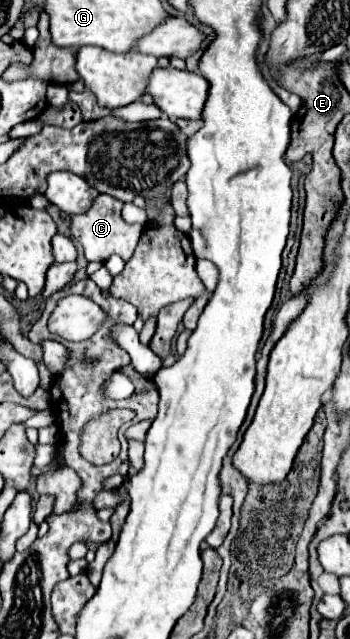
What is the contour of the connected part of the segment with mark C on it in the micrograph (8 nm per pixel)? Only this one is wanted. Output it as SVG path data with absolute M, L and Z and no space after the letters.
M98 194L96 200L92 202L90 210L70 218L72 238L76 242L80 242L80 246L84 248L84 256L86 256L88 262L92 262L92 260L106 262L112 254L118 254L124 260L132 258L132 254L136 250L136 244L138 244L138 238L140 238L140 232L142 232L144 226L140 226L140 224L126 224L122 220L122 216L120 216L120 210L122 210L122 202L120 200L110 198L108 194Z

